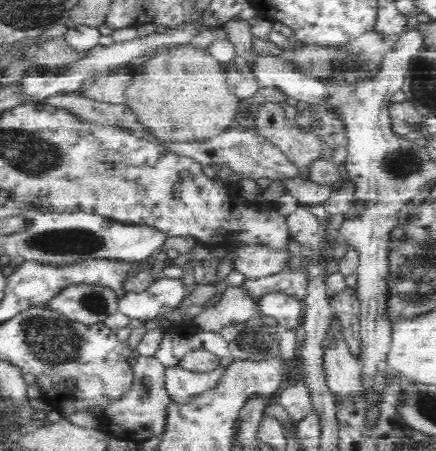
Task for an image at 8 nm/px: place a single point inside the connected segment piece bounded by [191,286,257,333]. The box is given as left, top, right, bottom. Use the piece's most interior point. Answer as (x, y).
(234, 307)

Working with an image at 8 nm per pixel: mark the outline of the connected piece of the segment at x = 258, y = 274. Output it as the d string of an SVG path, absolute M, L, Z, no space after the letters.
M244 245L235 250L232 269L244 274L245 278L262 278L284 270L289 258L288 254L268 249L266 246Z

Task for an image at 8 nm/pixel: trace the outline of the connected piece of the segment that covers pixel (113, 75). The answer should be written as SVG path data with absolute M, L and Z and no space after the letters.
M110 72L108 75L94 77L94 84L89 88L81 88L84 97L98 103L124 105L125 90L131 85L131 75L126 72Z

